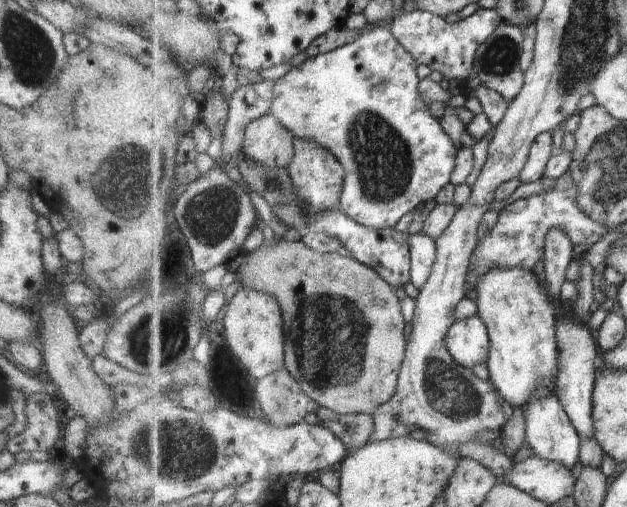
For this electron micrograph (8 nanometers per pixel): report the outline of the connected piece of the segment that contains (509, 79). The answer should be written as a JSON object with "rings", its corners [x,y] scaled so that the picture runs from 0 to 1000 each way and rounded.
{"rings":[[[804,39],[794,63],[770,85],[758,114],[758,138],[764,146],[769,166],[780,176],[797,179],[813,201],[834,181],[841,148],[831,130],[831,114],[837,97],[837,55],[813,47]]]}

